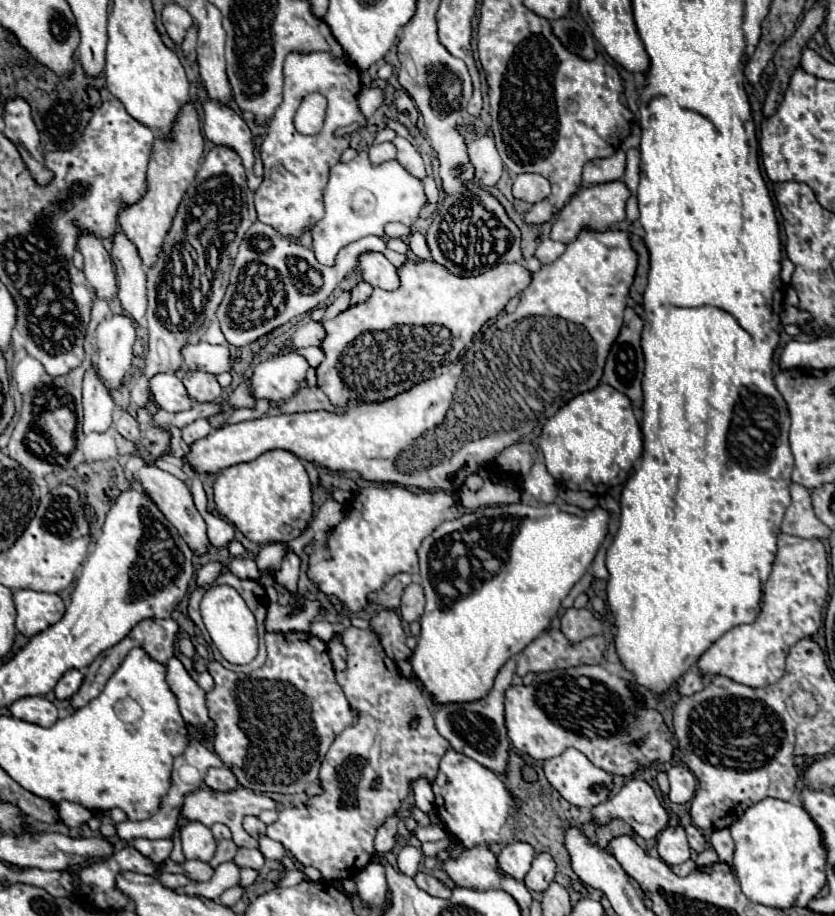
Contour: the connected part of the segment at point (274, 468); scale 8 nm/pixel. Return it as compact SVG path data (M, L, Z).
M269 450L253 462L221 470L213 484L213 500L217 512L257 544L289 542L305 532L313 517L309 476L301 460L287 450Z

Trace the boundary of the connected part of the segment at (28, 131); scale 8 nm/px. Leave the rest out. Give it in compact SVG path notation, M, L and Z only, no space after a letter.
M9 98L5 106L5 132L3 132L19 150L23 150L23 162L27 162L27 168L35 178L39 178L39 184L47 182L51 174L47 174L47 168L43 166L43 158L39 158L39 132L35 124L31 122L31 108L23 98Z

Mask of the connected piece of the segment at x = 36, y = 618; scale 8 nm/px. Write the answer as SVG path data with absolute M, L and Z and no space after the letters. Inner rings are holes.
M17 590L13 592L13 600L17 608L15 626L27 638L47 630L65 614L65 604L57 594Z

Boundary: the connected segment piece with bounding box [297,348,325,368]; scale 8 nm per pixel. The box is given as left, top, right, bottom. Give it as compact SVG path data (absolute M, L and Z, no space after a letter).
M301 348L301 350L297 350L297 352L303 354L313 368L317 368L317 366L323 362L323 356L325 356L321 348Z

